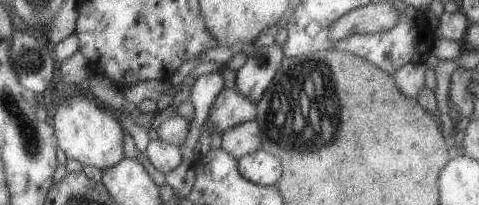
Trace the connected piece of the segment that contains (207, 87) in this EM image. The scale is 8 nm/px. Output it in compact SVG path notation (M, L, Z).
M221 70L211 72L210 74L201 75L198 79L193 80L190 89L190 99L195 108L195 115L191 121L190 131L185 143L187 149L181 153L191 151L197 143L201 132L206 128L205 121L209 115L211 106L215 103L219 93L225 85Z

